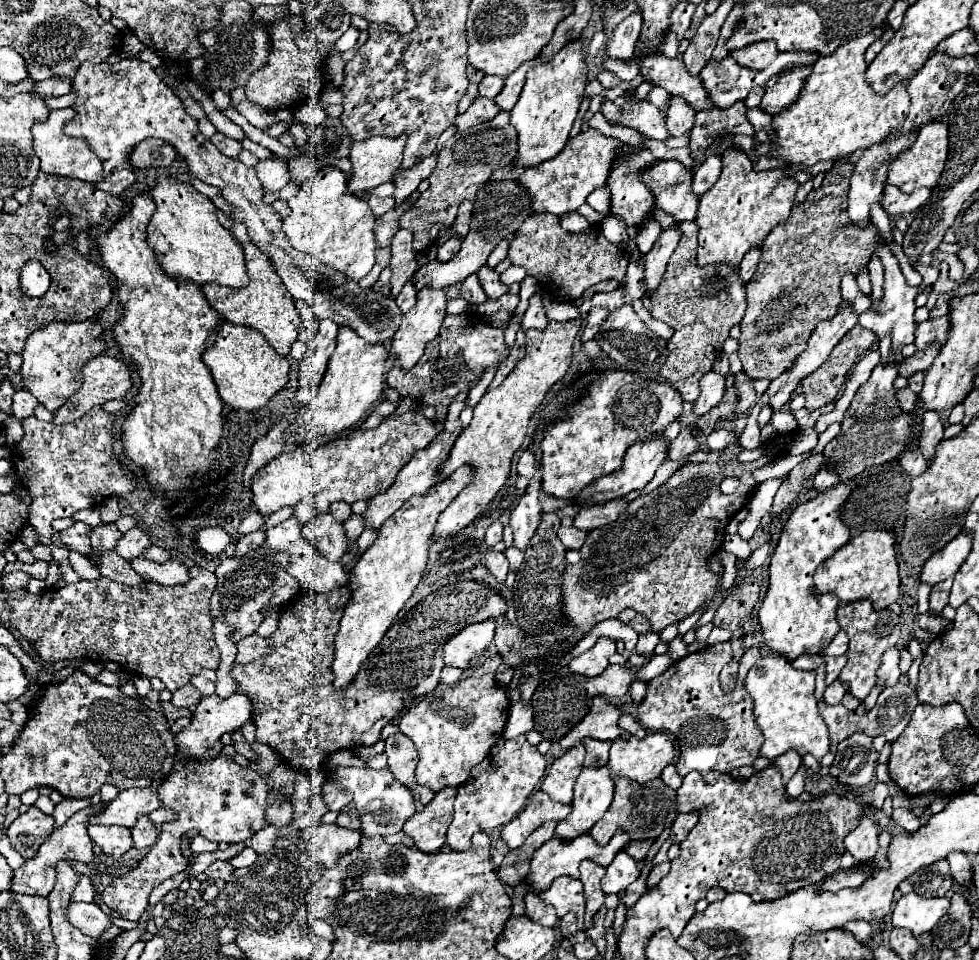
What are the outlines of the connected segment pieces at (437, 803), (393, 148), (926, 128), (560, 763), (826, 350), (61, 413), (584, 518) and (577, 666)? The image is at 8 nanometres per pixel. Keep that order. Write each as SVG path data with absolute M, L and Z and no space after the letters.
M455 786L443 788L431 804L409 818L403 832L411 836L421 852L437 852L445 844L447 828L453 820L453 800L457 796Z
M405 134L397 138L373 136L365 142L353 142L351 146L353 178L349 180L349 192L361 196L371 188L389 182L403 162L405 144L407 144Z
M927 122L919 128L915 142L909 146L909 150L905 150L903 154L897 156L897 160L891 162L889 166L889 184L897 186L901 192L911 194L913 190L925 186L925 188L933 188L937 184L937 178L945 166L945 158L947 158L947 124L943 122Z
M579 744L571 748L565 756L557 758L549 768L549 774L541 782L541 790L547 792L555 802L571 804L573 802L573 786L583 768L585 748Z
M847 302L841 304L841 310L835 318L831 318L829 322L819 322L817 328L813 330L807 348L795 358L793 368L789 368L789 376L787 382L783 384L783 388L769 400L769 406L773 410L781 410L795 394L799 382L809 376L811 372L815 372L831 354L831 350L837 346L837 342L857 324L857 316L855 312L849 308Z
M101 356L101 358L93 358L85 370L83 370L83 386L80 386L79 392L75 396L71 396L69 400L57 411L53 423L57 425L65 424L65 422L73 422L77 418L81 418L83 414L87 414L93 406L105 404L109 400L115 398L123 398L133 386L131 380L131 370L127 364L123 364L117 358L109 358L109 356Z
M617 498L617 500L611 500L607 504L595 504L595 506L581 508L573 526L579 530L591 532L593 528L601 528L605 524L611 524L613 520L617 520L625 512L627 504L629 504L627 498Z
M599 638L591 650L569 662L569 670L583 676L599 676L609 666L609 656L615 652L615 640Z

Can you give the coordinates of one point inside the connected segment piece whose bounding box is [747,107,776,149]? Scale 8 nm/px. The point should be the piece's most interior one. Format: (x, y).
(760, 120)

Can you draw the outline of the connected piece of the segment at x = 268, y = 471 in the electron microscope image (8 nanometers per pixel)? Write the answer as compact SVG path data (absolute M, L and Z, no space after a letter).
M405 412L399 418L385 418L377 428L353 430L347 436L335 438L317 448L297 446L291 452L283 452L273 458L251 480L253 504L261 516L271 516L285 506L297 506L299 502L311 504L317 512L327 512L335 500L357 502L369 500L375 494L385 492L397 472L413 458L413 454L431 444L437 436L433 420L423 414Z

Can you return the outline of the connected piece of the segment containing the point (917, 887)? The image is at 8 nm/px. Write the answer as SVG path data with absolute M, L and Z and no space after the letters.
M939 860L933 862L921 870L917 870L917 874L913 874L913 878L907 878L905 882L899 884L899 892L901 894L909 894L915 892L919 896L949 896L951 894L951 886L953 886L953 878L949 874L949 862Z

